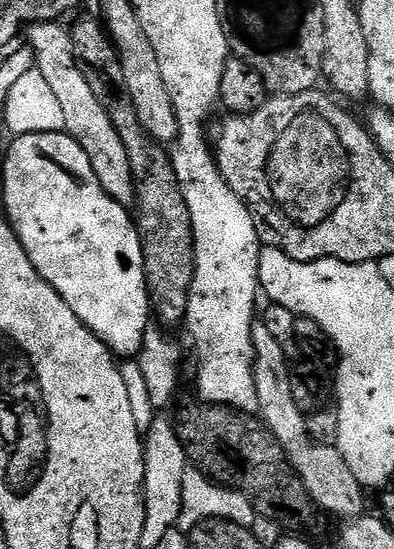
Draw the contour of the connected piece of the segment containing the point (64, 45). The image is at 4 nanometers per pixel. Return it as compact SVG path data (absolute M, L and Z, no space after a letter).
M38 22L33 23L26 32L27 45L33 50L36 69L42 72L51 92L58 99L58 104L65 113L65 133L86 152L94 168L96 181L104 191L119 202L127 203L128 190L135 189L135 173L130 162L126 146L118 135L117 129L111 123L109 114L98 102L98 98L90 89L82 70L74 56L74 46L71 33L61 23Z

